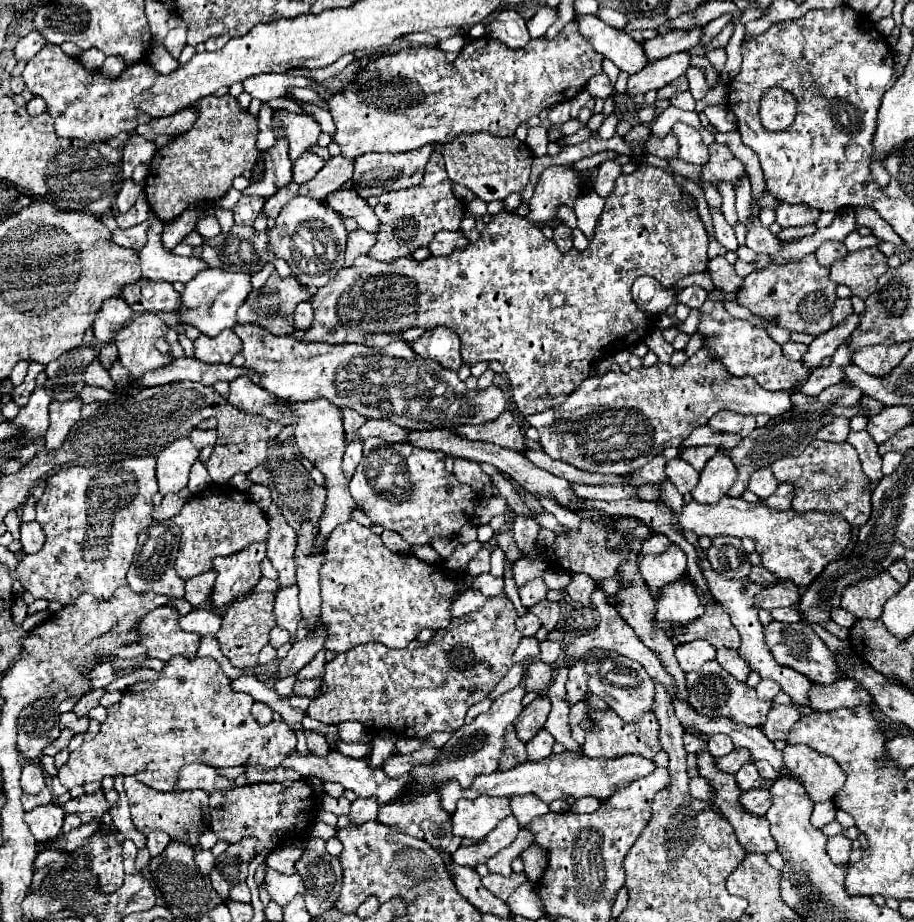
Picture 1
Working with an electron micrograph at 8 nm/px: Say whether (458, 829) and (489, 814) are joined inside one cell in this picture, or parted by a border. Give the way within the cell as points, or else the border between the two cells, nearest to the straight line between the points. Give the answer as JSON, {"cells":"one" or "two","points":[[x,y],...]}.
{"cells":"one","points":[[474,823]]}

